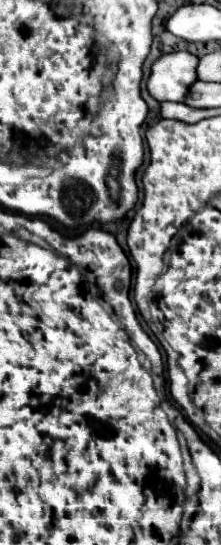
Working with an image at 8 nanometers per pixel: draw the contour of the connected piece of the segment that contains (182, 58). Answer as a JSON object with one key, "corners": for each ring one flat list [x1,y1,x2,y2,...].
{"corners":[[190,52,164,54,154,66,148,78,148,92,158,100,184,102,192,82,196,82,198,56]]}

